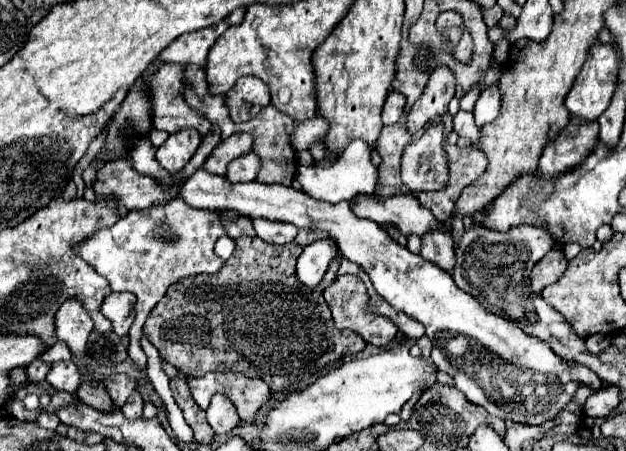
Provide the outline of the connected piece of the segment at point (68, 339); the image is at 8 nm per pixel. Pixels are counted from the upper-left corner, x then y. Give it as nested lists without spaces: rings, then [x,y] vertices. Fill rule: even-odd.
[[[71,297],[71,301],[65,301],[59,307],[59,313],[55,313],[55,335],[65,341],[77,357],[85,355],[85,343],[91,331],[93,321],[83,305],[75,301],[75,297]]]

